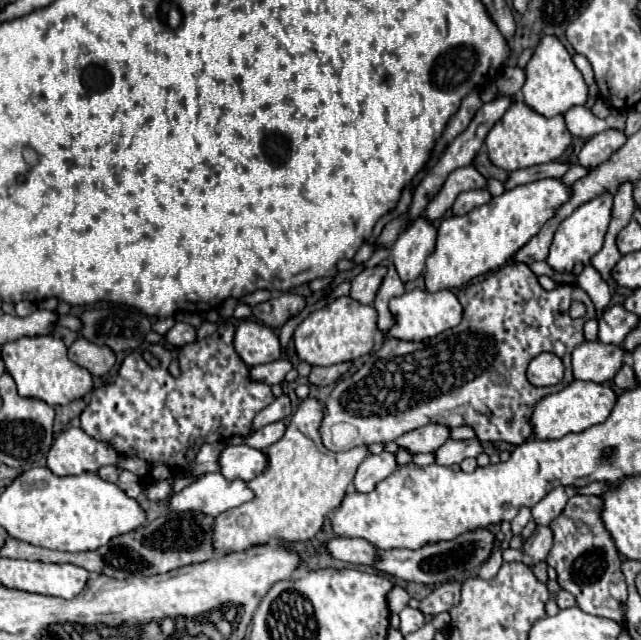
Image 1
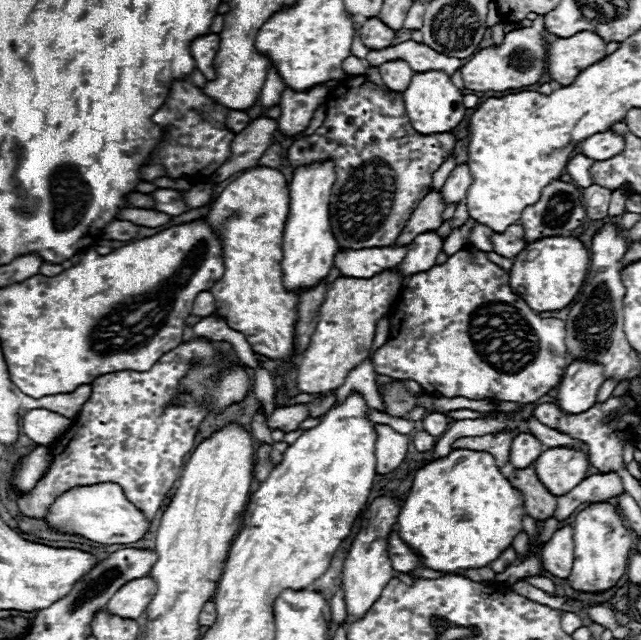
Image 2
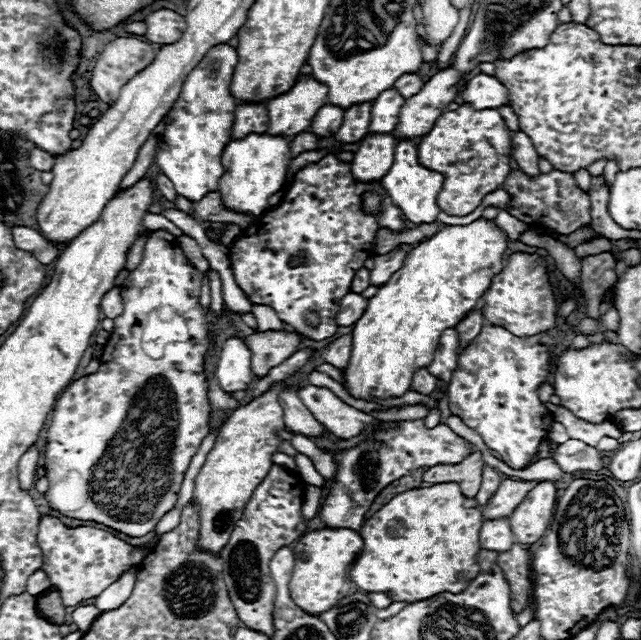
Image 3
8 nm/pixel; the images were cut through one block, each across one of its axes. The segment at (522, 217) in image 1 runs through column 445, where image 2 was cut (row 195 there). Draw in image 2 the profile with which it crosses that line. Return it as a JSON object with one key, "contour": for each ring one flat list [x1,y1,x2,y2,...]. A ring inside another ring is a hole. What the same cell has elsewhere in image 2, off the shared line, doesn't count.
{"contour":[[250,168,242,176,238,176,234,182,230,182,214,200,212,210,208,212,208,220,214,228,220,228,222,232,222,244,224,244,224,276,214,282,210,292,214,294,216,302,216,314,228,322,228,326,236,332,242,332,252,346,252,350,260,356,266,356,270,360,288,360,296,354,296,318,298,318,298,302,300,302,300,290,288,292,282,284,282,236,284,226,288,220,290,210,290,198,288,198,288,182,286,178,272,168],[232,212,238,212,240,218,226,220]]}

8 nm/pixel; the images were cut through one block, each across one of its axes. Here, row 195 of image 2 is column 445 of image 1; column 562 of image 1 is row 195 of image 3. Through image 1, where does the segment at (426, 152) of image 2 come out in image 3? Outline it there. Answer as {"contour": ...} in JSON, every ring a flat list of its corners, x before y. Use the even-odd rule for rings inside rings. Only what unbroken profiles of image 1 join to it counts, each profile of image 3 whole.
{"contour":[[324,156,302,168,294,176,282,202,260,214,234,244,230,244,230,266,236,284,252,304,270,306,284,324,290,324,304,338,324,340,338,330,336,314,340,312,342,296,350,292,354,274,368,258,376,256,374,238,380,228,394,232,406,230,402,212,394,208,382,184,358,184,350,176,348,164,338,162,336,156],[364,192,376,192,382,198,380,216,364,212],[306,310,318,312,318,328,306,326]]}

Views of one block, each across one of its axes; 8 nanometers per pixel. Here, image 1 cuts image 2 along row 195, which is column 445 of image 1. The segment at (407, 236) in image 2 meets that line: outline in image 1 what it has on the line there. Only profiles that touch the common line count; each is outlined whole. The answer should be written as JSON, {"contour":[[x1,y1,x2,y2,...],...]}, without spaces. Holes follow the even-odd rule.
{"contour":[[426,424,418,430,406,432,402,434,402,438,396,440,396,444,400,448,406,448,408,452,416,454,416,452,434,452,438,450,438,446,442,446,450,436,450,430,446,426,438,426,438,424]]}

